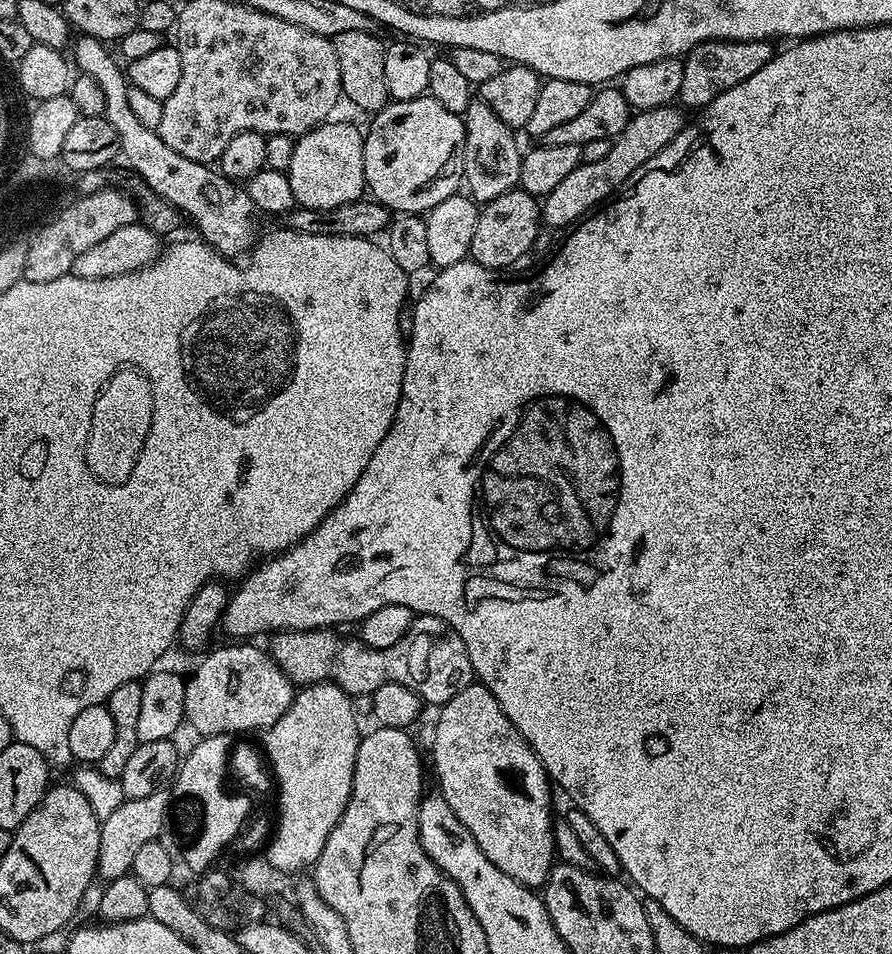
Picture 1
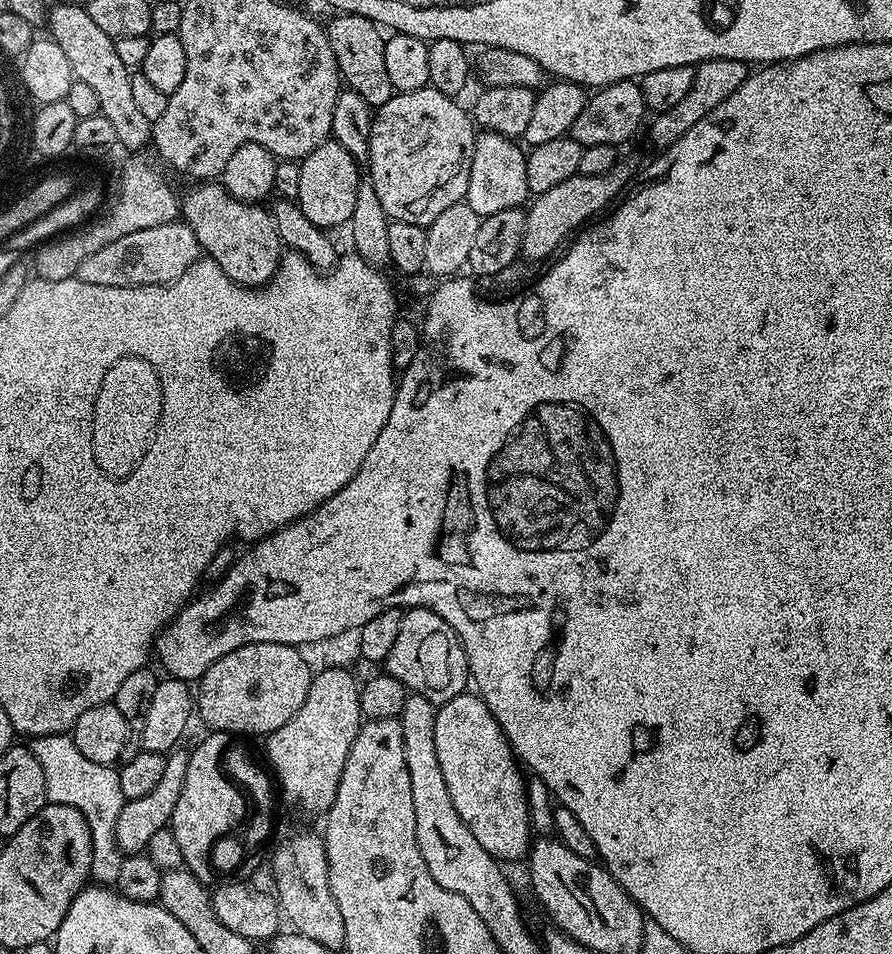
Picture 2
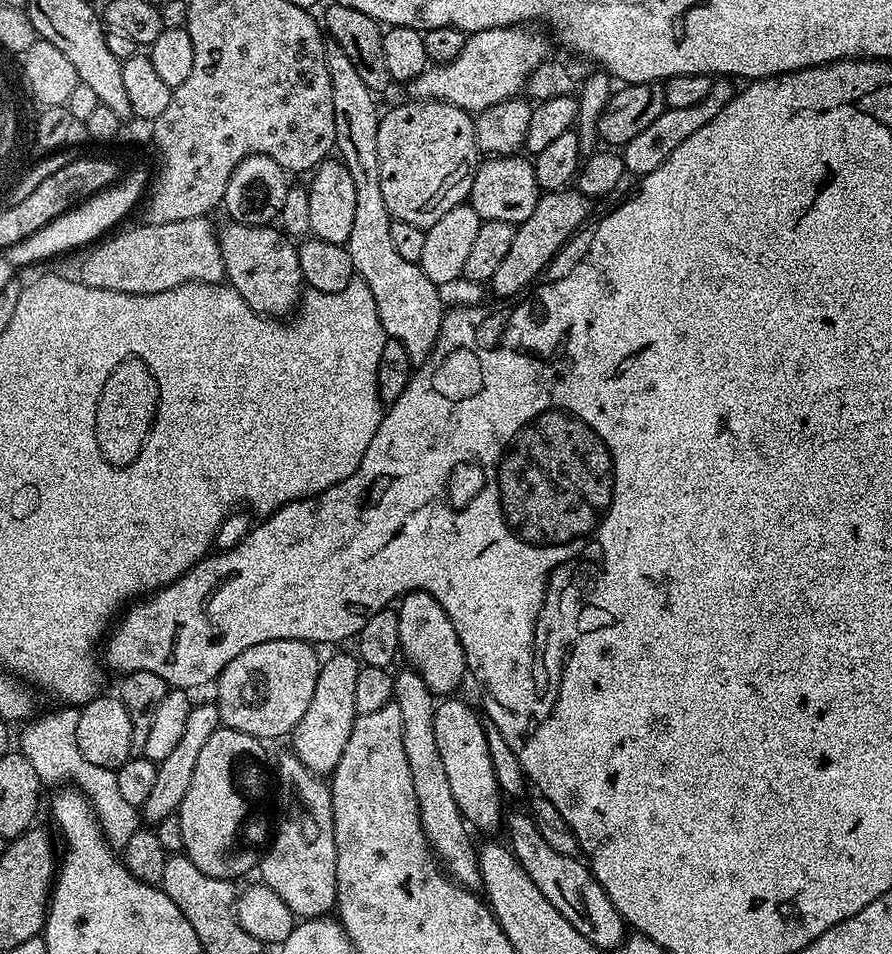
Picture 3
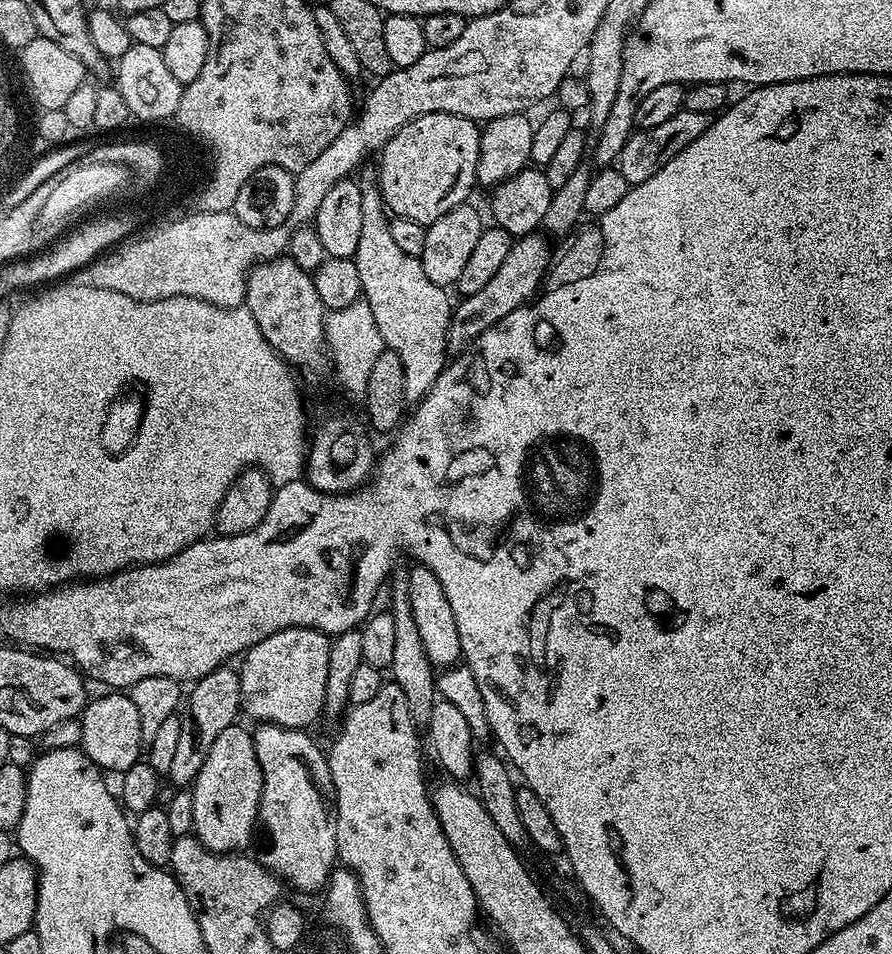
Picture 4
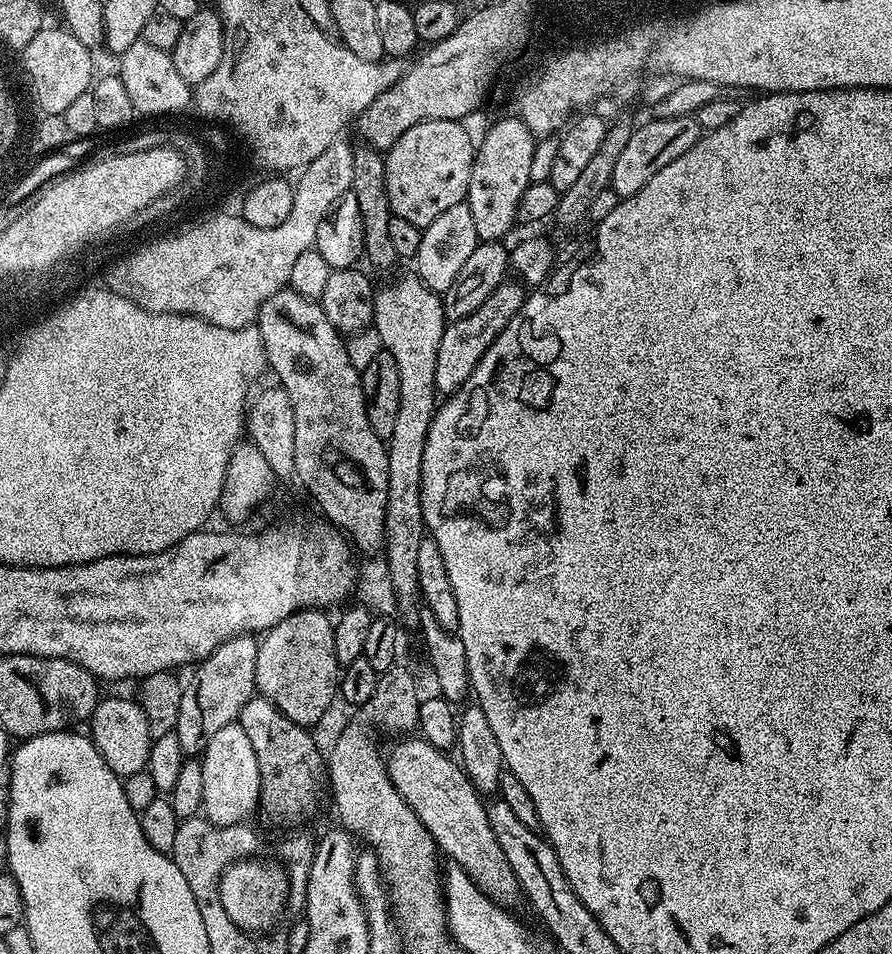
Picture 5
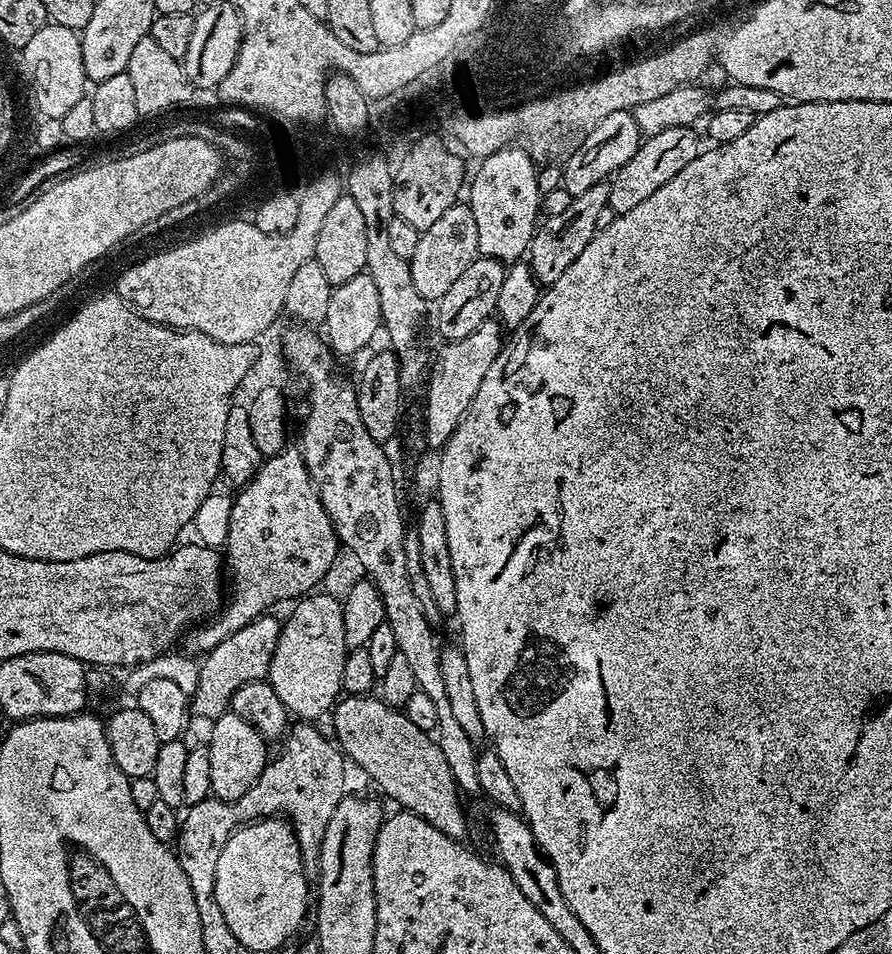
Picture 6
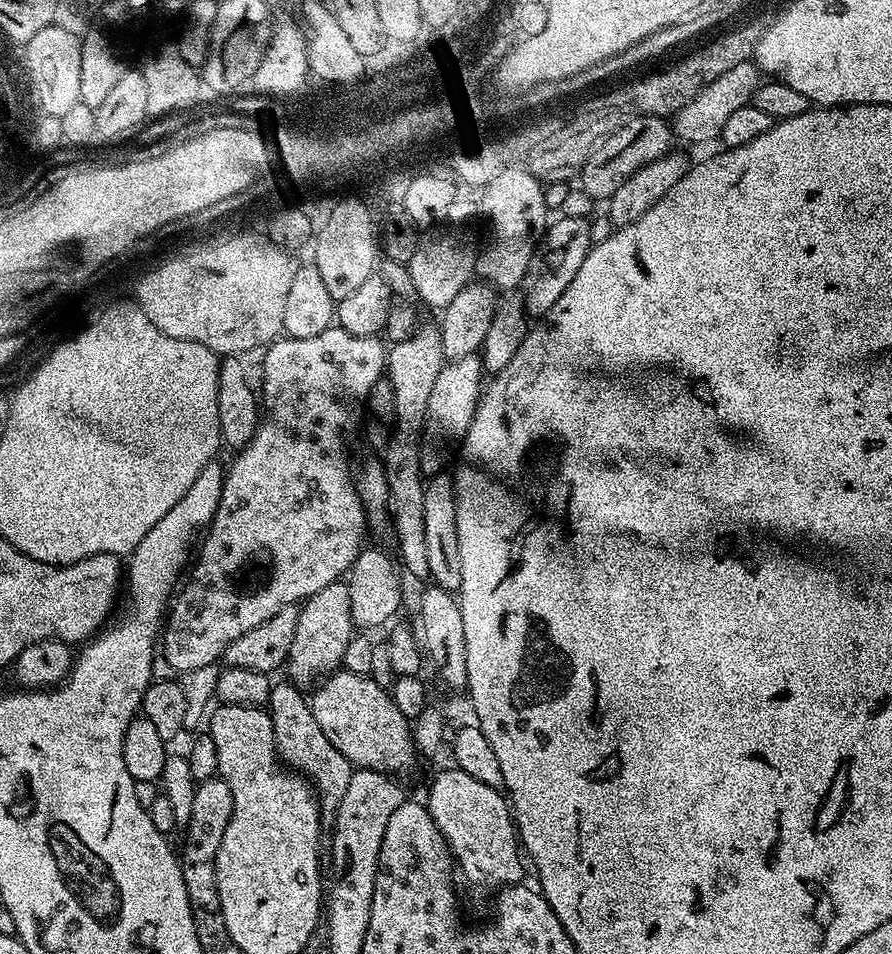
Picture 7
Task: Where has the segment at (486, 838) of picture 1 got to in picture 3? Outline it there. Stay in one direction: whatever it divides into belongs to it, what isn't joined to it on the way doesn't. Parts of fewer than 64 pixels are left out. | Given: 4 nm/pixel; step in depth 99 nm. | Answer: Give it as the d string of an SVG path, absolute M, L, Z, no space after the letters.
M444 698L437 703L434 714L434 739L438 741L438 754L442 754L442 763L446 769L446 775L450 781L450 791L454 794L454 802L458 802L458 810L464 815L465 821L473 829L481 828L488 832L491 828L501 827L502 812L500 816L500 799L502 793L498 784L498 778L494 776L494 766L490 760L490 750L486 746L486 734L484 733L484 720L476 717L476 712L468 704L463 704L456 698Z

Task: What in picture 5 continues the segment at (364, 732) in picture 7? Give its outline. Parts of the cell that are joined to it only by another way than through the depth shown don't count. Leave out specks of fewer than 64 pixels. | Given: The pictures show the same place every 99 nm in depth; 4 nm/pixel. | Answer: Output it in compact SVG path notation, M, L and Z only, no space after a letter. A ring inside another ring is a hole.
M400 738L392 750L386 754L386 763L390 780L394 788L418 814L422 826L430 830L437 849L445 857L449 856L455 867L466 870L476 886L489 897L506 906L512 906L521 899L520 883L490 830L490 818L485 801L480 793L474 790L470 778L466 778L464 769L447 751L430 746L422 738ZM416 739L416 740L412 740ZM445 852L445 853L444 853Z

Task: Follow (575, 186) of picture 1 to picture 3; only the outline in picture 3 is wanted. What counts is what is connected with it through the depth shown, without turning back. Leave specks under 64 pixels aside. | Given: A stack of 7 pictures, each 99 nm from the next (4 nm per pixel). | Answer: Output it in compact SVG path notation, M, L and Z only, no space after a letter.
M575 187L562 188L559 192L544 192L538 206L534 206L530 213L530 218L515 225L514 242L510 242L510 251L507 252L506 258L502 258L498 270L494 270L490 288L500 296L508 296L504 298L519 297L525 289L540 279L544 269L556 257L556 253L583 229L580 227L587 222L592 208L593 201L577 192Z

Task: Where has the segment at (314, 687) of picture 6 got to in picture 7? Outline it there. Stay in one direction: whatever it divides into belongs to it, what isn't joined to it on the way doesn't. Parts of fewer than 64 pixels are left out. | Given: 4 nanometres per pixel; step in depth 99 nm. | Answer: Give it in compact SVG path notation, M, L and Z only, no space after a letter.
M337 582L318 590L318 594L299 605L299 610L298 630L294 632L286 665L287 679L297 686L315 685L322 674L331 674L343 665L346 646L350 646L354 634L347 583Z

